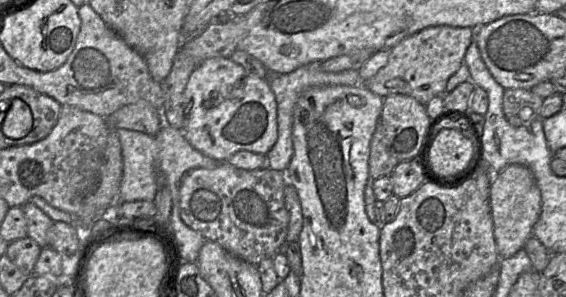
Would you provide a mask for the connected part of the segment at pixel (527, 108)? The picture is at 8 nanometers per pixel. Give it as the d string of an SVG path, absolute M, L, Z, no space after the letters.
M505 89L502 106L505 118L514 127L519 127L541 118L544 99L526 89Z

